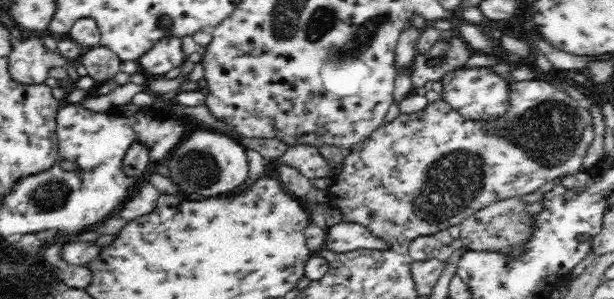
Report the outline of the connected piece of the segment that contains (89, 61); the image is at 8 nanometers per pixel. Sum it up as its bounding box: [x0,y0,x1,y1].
[80,45,123,81]

